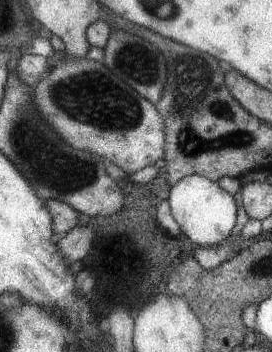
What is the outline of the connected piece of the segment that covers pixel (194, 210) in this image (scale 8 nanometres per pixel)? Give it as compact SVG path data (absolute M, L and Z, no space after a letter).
M190 174L172 185L169 192L172 215L178 222L182 235L196 246L219 246L232 233L236 225L236 201L218 182L210 178Z

